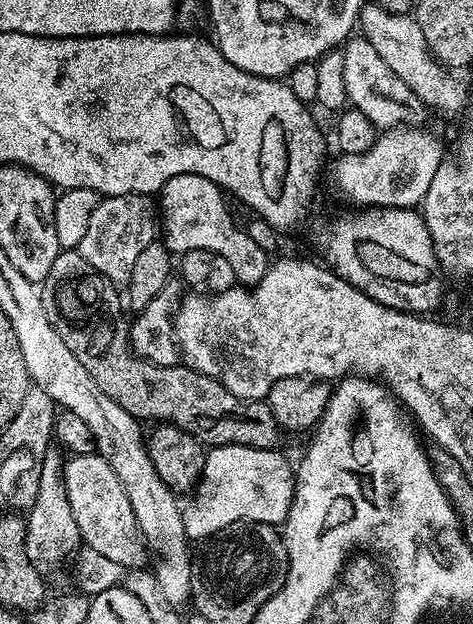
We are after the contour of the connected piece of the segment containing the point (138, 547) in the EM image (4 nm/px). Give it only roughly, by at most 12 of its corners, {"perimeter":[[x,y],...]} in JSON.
{"perimeter":[[99,454],[63,478],[86,547],[140,568],[147,548],[131,501]]}

